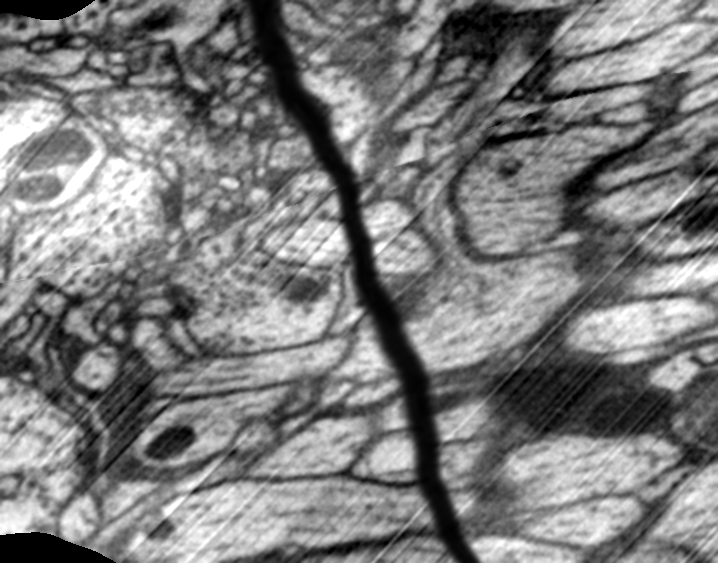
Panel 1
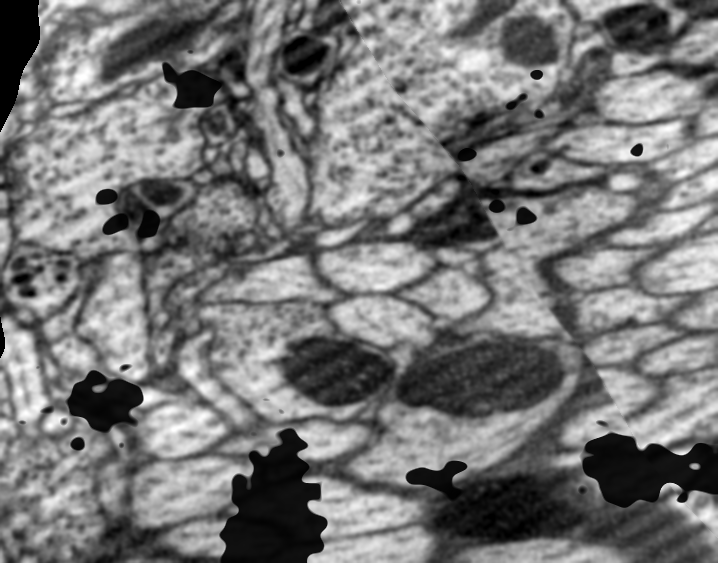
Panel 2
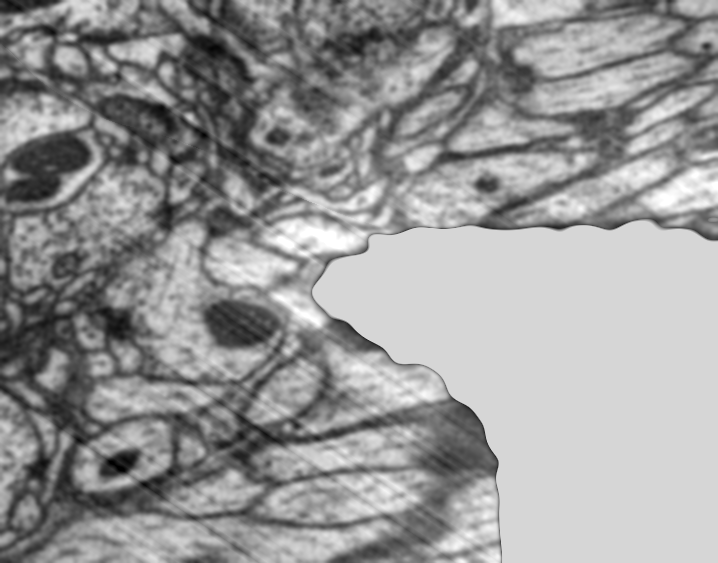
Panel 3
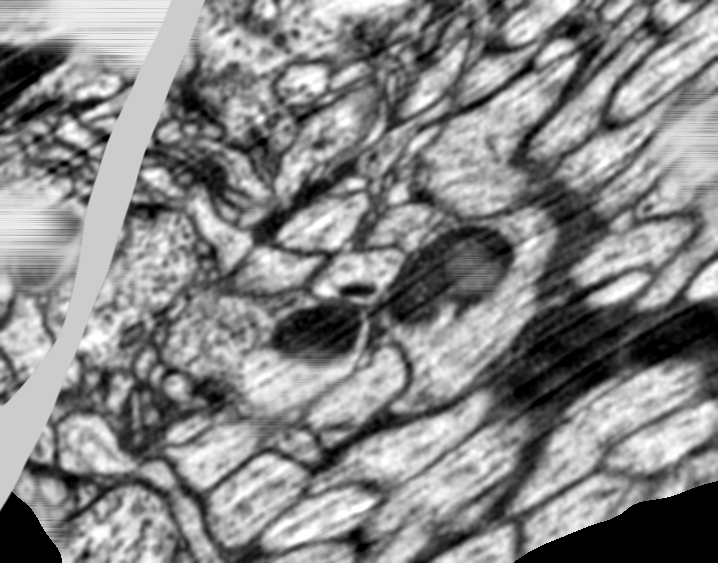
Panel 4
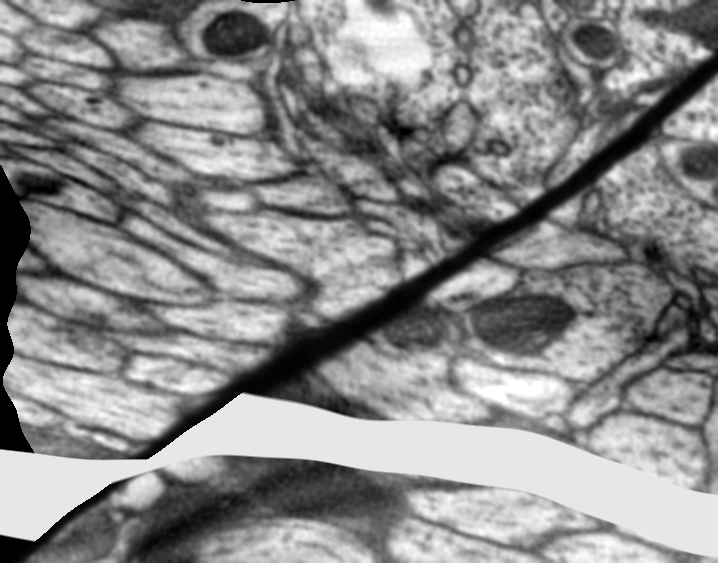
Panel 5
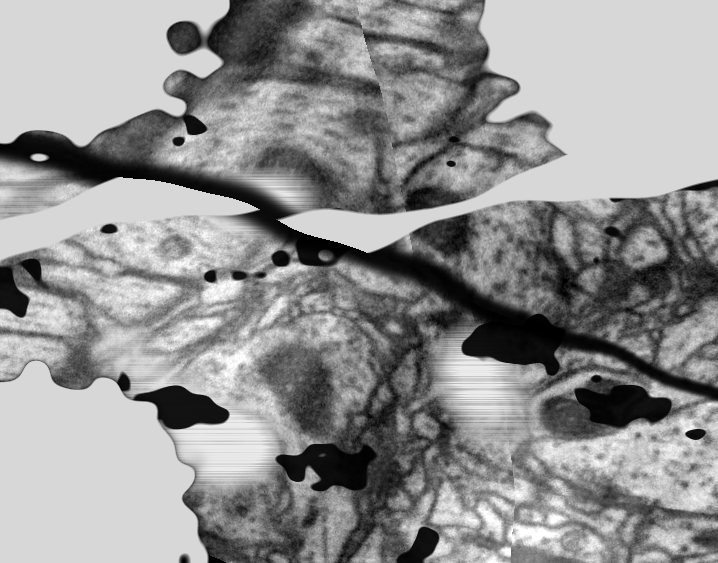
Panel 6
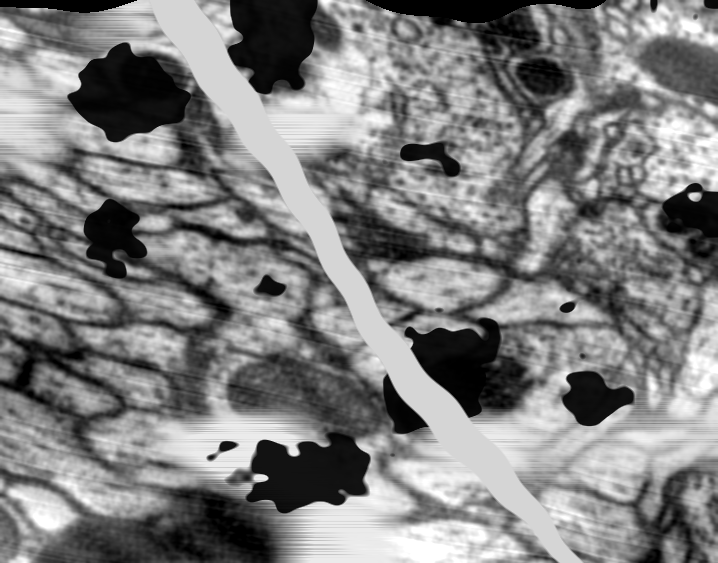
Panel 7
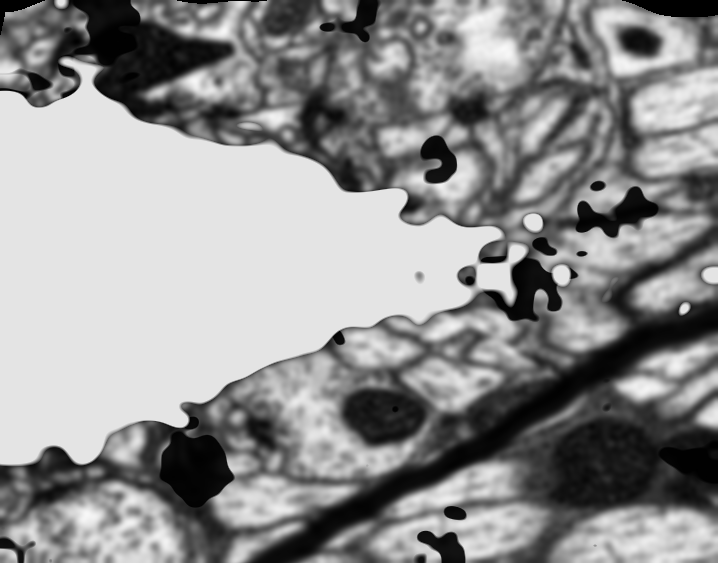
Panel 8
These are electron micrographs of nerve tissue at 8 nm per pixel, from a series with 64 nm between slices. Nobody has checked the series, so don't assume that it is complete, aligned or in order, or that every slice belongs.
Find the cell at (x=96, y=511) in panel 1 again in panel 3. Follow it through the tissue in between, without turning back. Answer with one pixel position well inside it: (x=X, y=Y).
(x=29, y=515)

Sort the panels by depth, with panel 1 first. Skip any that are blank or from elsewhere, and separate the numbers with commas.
1, 6, 3, 8, 4, 5, 7, 2

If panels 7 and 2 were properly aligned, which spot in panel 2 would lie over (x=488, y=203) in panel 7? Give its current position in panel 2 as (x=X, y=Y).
(x=350, y=188)

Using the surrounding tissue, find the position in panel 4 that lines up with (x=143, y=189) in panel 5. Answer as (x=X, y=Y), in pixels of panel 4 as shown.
(x=608, y=19)

